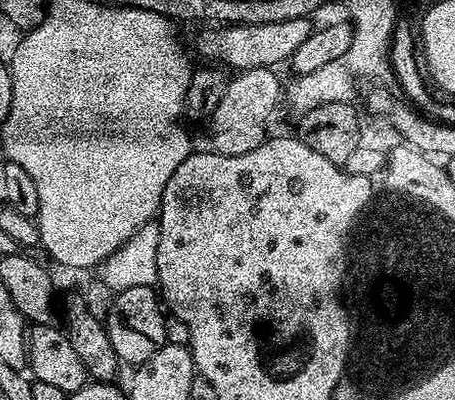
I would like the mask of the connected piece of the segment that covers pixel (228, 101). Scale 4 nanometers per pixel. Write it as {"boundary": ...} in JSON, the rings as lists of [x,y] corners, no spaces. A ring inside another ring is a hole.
{"boundary":[[[257,67],[248,71],[241,71],[232,74],[227,81],[225,97],[221,97],[221,102],[217,109],[213,109],[209,126],[211,126],[210,146],[221,155],[236,155],[237,153],[249,153],[249,149],[257,149],[269,137],[267,126],[271,123],[271,114],[275,111],[275,106],[279,103],[279,79],[276,72],[270,67]]]}

